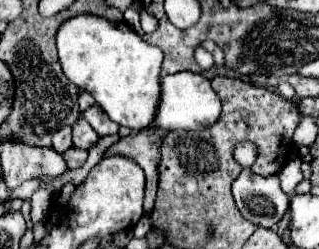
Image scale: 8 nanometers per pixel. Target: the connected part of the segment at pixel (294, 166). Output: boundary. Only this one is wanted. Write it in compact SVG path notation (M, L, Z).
M293 158L287 162L287 166L277 174L279 180L281 180L281 188L285 194L293 194L295 192L295 186L303 180L303 174L301 174L301 158Z

